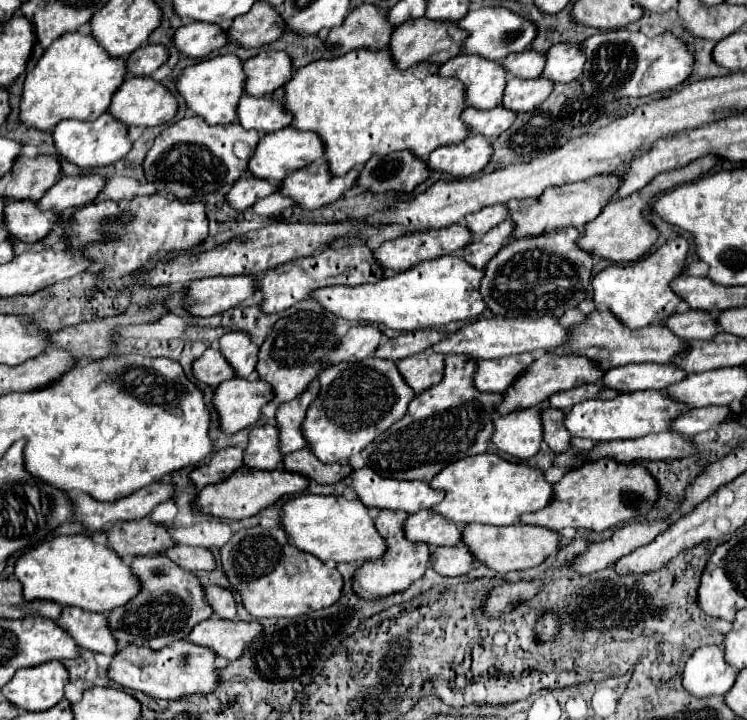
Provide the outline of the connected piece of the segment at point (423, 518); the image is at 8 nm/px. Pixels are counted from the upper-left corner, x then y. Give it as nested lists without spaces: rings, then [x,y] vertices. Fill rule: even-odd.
[[[419,511],[405,521],[405,535],[411,541],[423,541],[429,545],[457,545],[463,541],[461,527],[443,521],[439,513]]]

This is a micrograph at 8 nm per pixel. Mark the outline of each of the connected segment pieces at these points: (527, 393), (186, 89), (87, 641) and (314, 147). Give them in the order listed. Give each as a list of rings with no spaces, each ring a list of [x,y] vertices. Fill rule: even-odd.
[[[541,353],[535,363],[519,377],[519,381],[515,381],[507,393],[505,393],[505,401],[499,405],[499,413],[511,413],[515,409],[527,409],[531,405],[537,405],[541,401],[547,401],[553,393],[559,391],[567,391],[571,387],[579,387],[585,383],[597,383],[603,379],[605,369],[599,369],[599,365],[595,365],[595,361],[581,357],[581,355],[557,355],[557,353]]]
[[[217,55],[213,59],[205,59],[191,67],[185,67],[183,73],[177,77],[177,93],[185,99],[187,109],[193,115],[203,117],[203,121],[207,121],[209,125],[233,123],[237,119],[235,109],[237,109],[239,97],[243,95],[243,81],[245,81],[243,63],[237,57]]]
[[[63,607],[63,613],[57,621],[83,649],[105,655],[115,655],[119,651],[115,637],[111,637],[111,629],[107,629],[105,613],[91,613],[79,607]]]
[[[285,127],[281,131],[265,133],[259,139],[257,149],[255,149],[253,157],[249,159],[247,169],[253,177],[259,177],[259,179],[265,179],[271,183],[279,183],[291,171],[301,169],[303,165],[311,165],[319,157],[323,157],[323,145],[321,145],[319,137],[315,137],[315,133],[303,133],[303,131],[297,131],[293,127]]]

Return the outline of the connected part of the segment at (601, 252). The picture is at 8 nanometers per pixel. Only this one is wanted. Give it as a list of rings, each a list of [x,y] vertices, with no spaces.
[[[701,157],[701,159],[695,159],[691,165],[685,165],[681,169],[675,169],[675,171],[667,171],[667,173],[661,173],[659,177],[655,177],[649,185],[645,185],[643,189],[631,193],[631,197],[625,197],[625,199],[613,199],[609,201],[603,211],[599,213],[597,219],[593,219],[591,223],[585,225],[583,229],[583,237],[579,239],[579,245],[585,249],[585,251],[591,251],[595,253],[597,257],[601,259],[607,259],[607,261],[635,261],[635,259],[641,259],[657,241],[659,237],[659,229],[645,219],[645,211],[649,209],[649,203],[653,197],[657,197],[659,193],[667,191],[667,189],[673,189],[673,187],[679,187],[683,183],[689,183],[689,181],[695,181],[699,179],[701,175],[705,175],[709,169],[713,169],[719,161],[719,157]]]

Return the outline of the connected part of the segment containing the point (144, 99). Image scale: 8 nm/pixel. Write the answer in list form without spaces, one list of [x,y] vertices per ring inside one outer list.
[[[127,77],[121,85],[121,89],[115,91],[111,105],[107,113],[113,119],[119,119],[125,127],[159,127],[167,121],[171,121],[177,113],[177,99],[157,81],[147,77]]]

